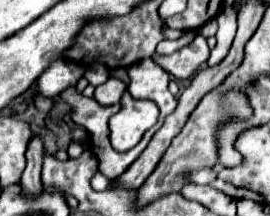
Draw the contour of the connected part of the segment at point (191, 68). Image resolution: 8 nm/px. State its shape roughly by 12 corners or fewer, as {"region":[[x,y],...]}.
{"region":[[203,35],[167,57],[153,55],[177,79],[191,77],[209,59]]}

